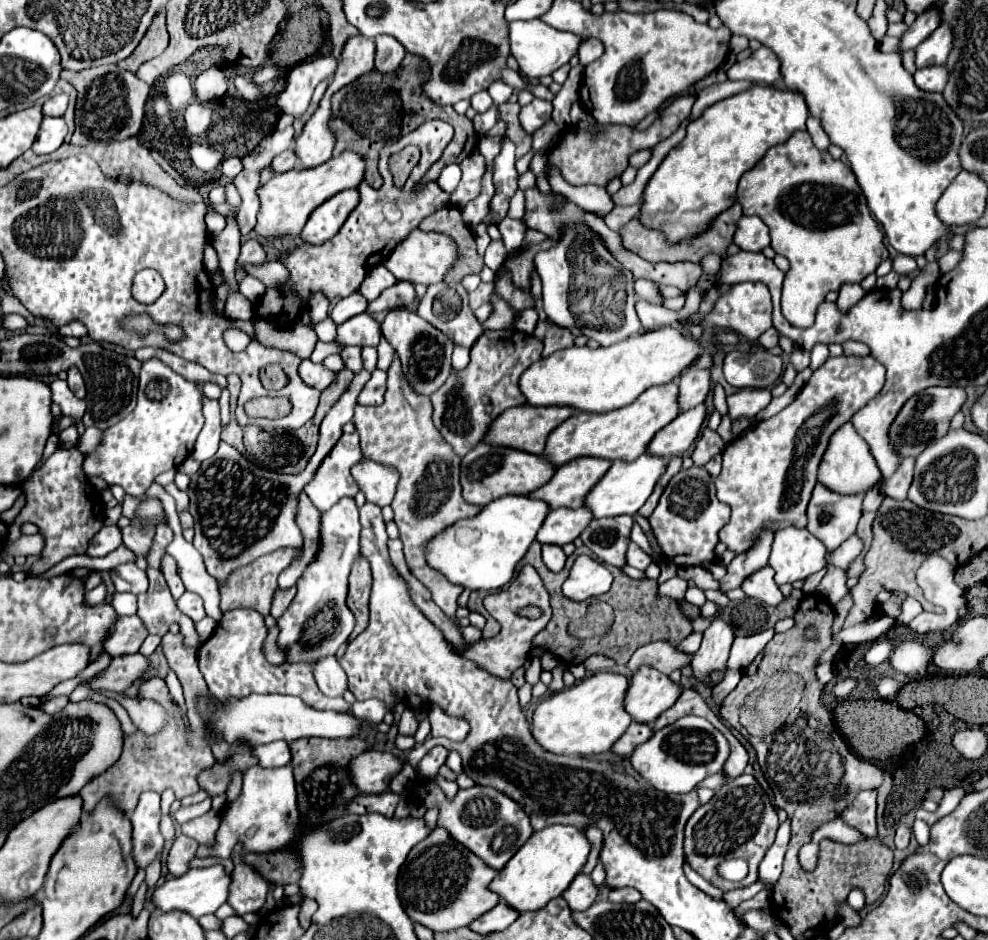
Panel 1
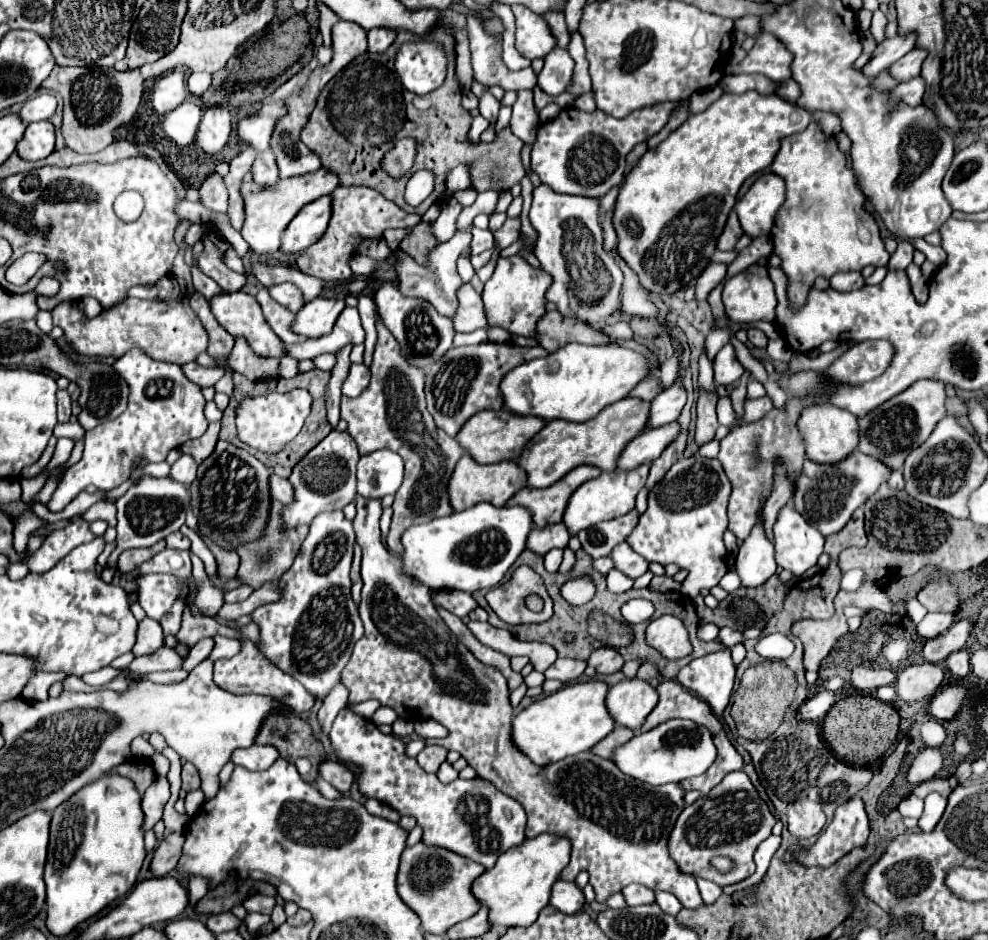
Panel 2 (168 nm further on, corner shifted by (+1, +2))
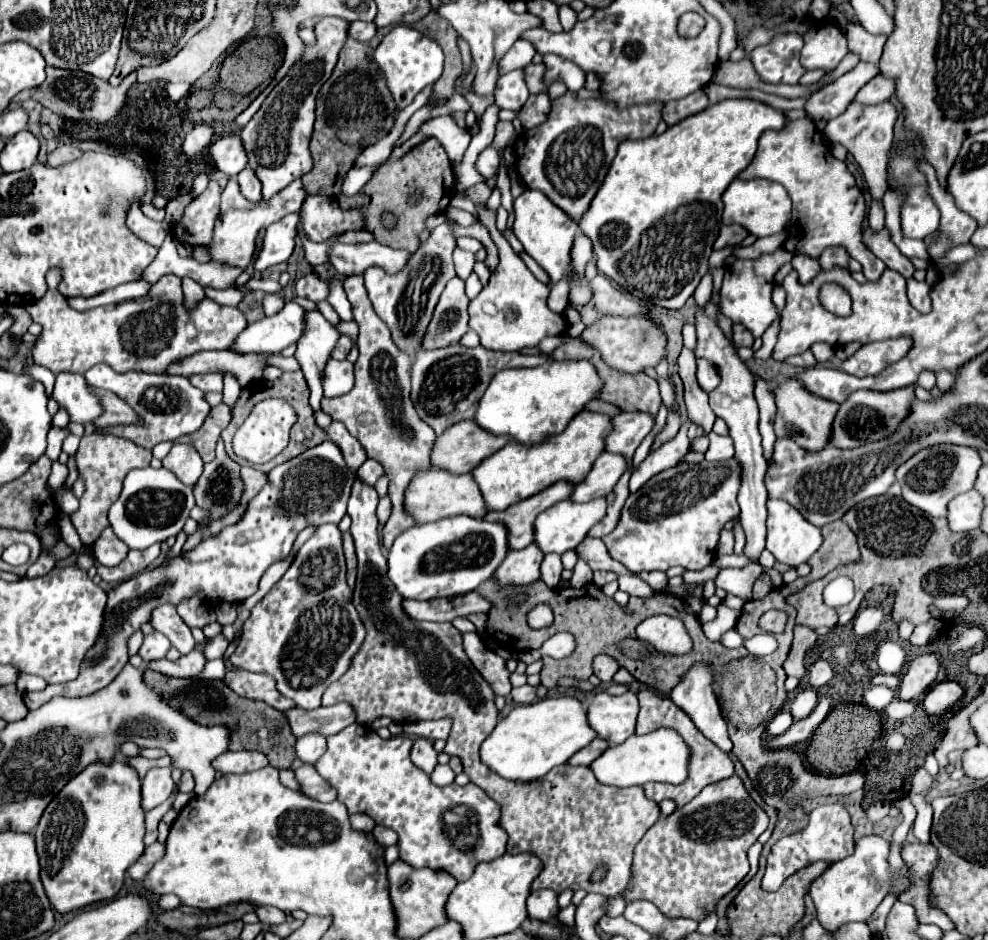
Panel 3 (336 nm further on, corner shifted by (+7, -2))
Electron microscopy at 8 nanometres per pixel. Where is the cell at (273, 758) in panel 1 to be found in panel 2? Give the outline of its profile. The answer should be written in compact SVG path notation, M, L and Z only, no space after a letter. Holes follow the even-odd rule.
M254 745L254 747L234 751L232 763L242 765L250 771L262 771L262 769L268 769L278 757L280 757L280 753L278 753L276 747L272 747L272 745Z

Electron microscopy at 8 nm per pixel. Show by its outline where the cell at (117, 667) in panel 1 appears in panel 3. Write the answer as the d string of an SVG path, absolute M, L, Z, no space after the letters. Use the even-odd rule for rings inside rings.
M192 651L190 655L180 657L176 663L168 659L160 659L156 663L148 663L146 667L152 667L154 671L160 671L164 675L176 675L176 677L198 677L206 665L206 657L200 651Z

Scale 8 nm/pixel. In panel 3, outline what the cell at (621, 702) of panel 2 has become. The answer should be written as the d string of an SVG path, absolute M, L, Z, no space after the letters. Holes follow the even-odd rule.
M598 691L590 705L588 705L588 723L590 727L596 731L596 735L612 745L624 743L632 733L634 733L634 725L636 725L636 715L638 715L638 697L634 693L624 693L624 695L610 695L606 691Z

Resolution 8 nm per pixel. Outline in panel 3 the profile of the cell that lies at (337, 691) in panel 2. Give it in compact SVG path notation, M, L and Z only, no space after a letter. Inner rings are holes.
M318 733L304 735L296 741L296 757L306 765L316 765L316 761L326 751L326 739Z

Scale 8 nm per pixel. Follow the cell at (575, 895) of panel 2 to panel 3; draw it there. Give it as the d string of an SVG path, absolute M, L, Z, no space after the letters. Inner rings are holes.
M548 889L532 891L526 899L526 909L530 919L538 919L538 921L554 919L558 913L558 895Z

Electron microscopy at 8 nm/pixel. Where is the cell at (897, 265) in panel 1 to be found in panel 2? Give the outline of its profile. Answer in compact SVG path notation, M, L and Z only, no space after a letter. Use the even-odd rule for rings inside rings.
M912 263L912 265L908 265L908 269L906 269L906 275L908 275L908 279L910 279L912 293L914 293L916 301L918 301L918 303L924 303L924 301L928 299L928 279L926 279L926 277L920 273L920 267L916 267L914 263Z

